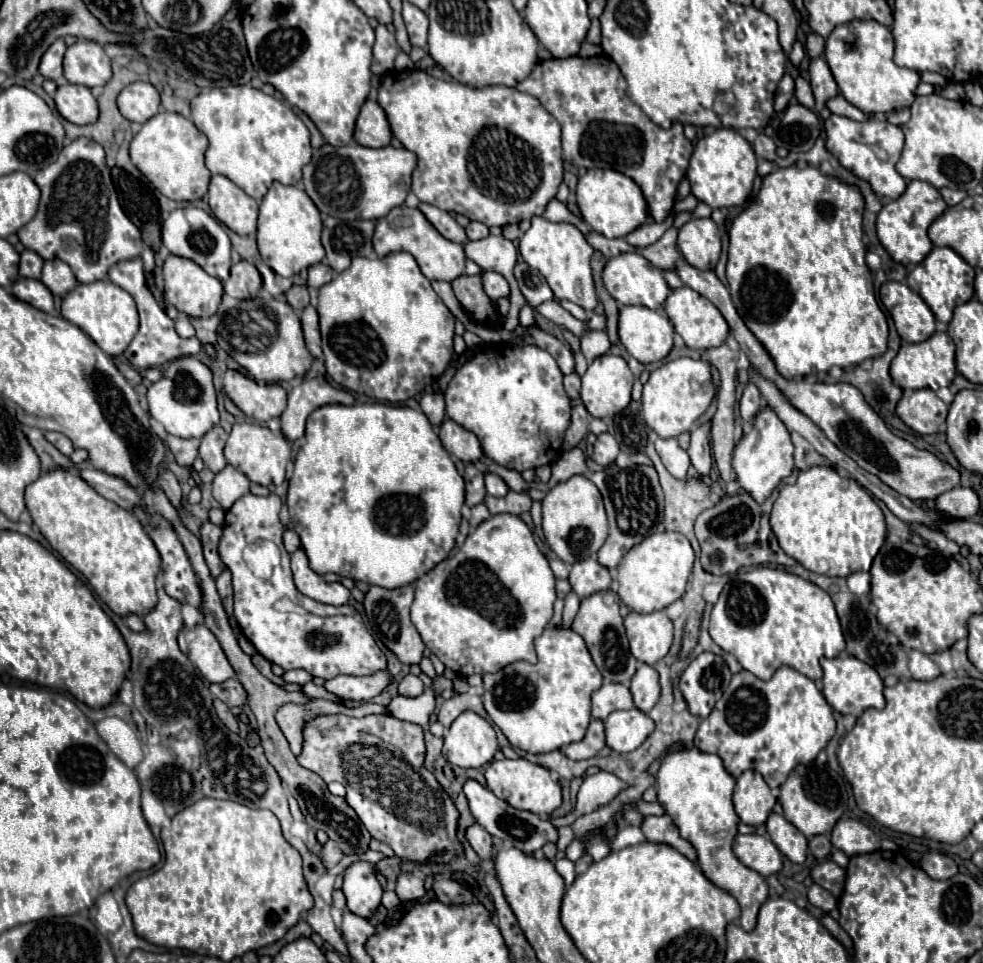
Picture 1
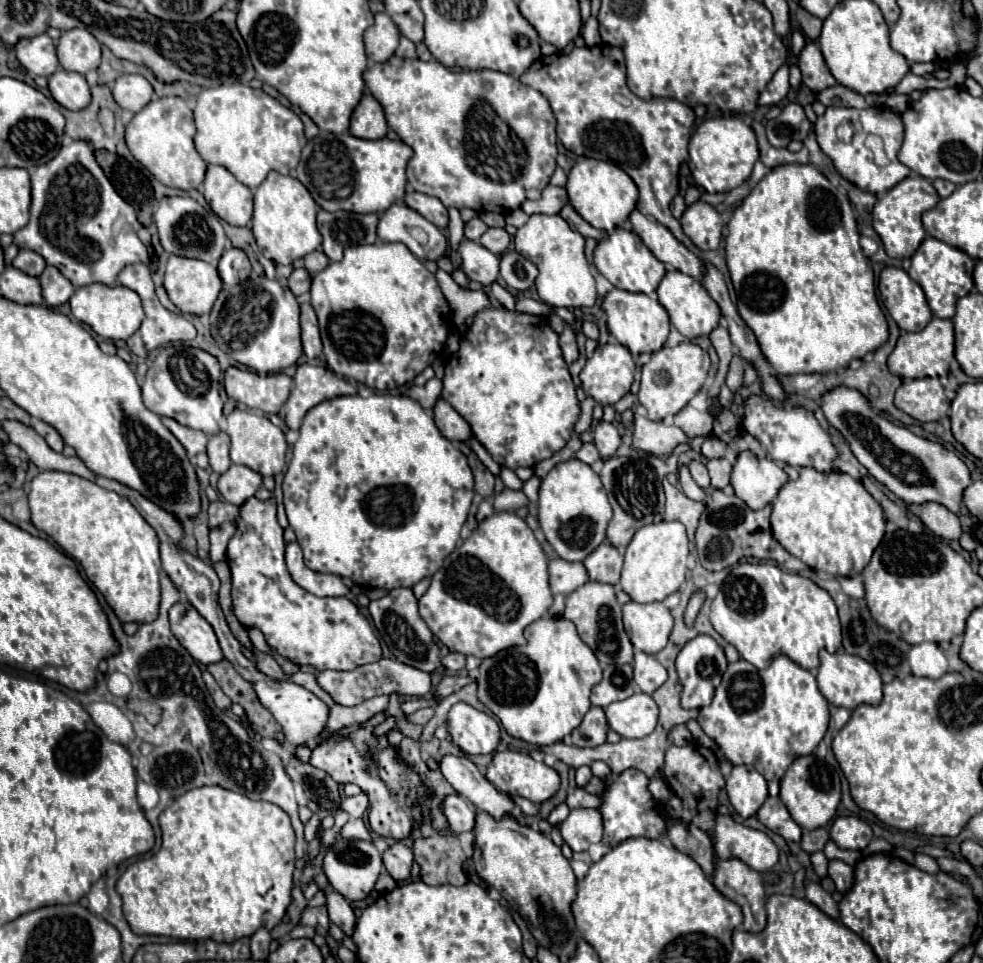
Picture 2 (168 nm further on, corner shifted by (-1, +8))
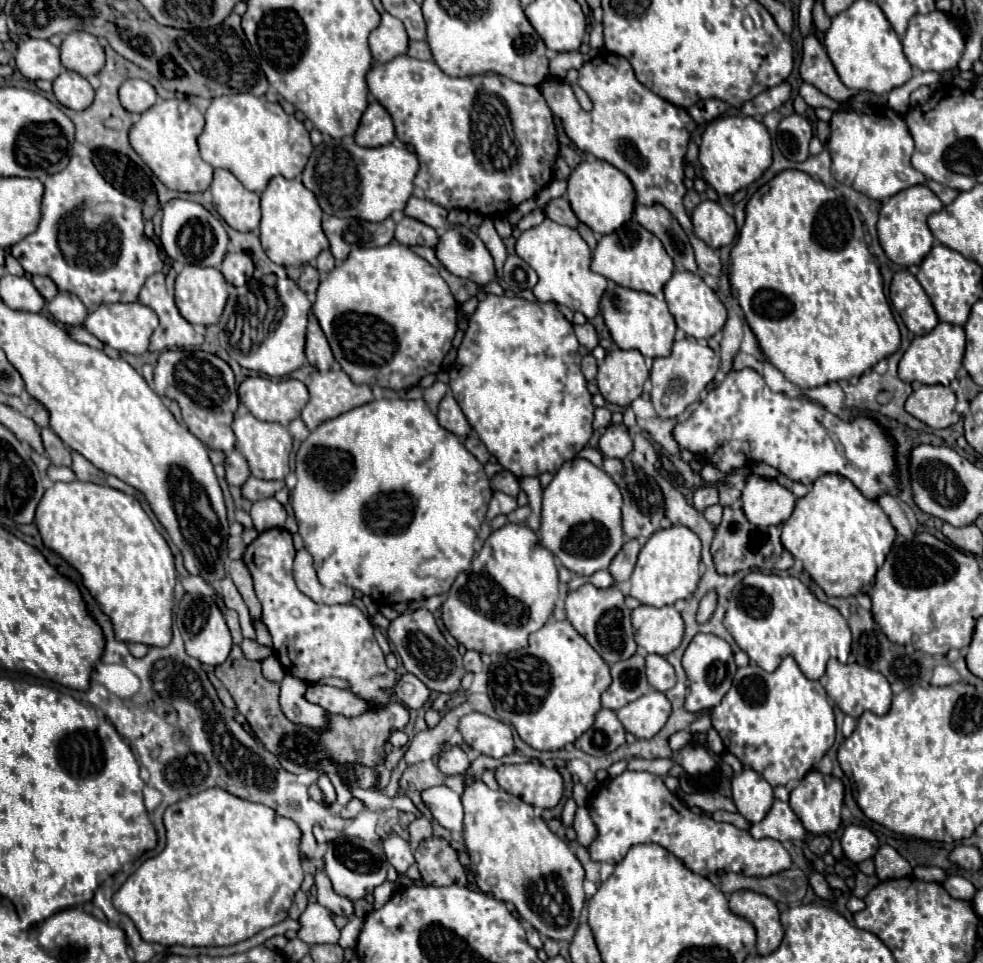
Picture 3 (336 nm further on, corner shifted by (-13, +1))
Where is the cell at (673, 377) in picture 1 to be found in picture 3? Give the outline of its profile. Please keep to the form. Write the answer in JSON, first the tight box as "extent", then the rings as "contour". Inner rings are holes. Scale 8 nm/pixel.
{"extent":[650,337,720,419],"contour":[[[692,337],[676,341],[670,357],[656,357],[650,371],[650,381],[652,381],[650,397],[656,415],[662,419],[678,417],[686,407],[690,407],[700,399],[702,391],[714,379],[718,367],[720,367],[720,357],[706,343],[700,343]]]}

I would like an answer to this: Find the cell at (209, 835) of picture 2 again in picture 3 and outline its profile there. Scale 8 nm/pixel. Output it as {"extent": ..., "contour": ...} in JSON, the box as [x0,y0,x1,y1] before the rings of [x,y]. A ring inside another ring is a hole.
{"extent":[114,787,304,947],"contour":[[[212,787],[212,789],[206,789],[202,793],[196,793],[196,795],[188,797],[188,799],[182,799],[182,801],[170,805],[166,809],[166,813],[164,813],[164,825],[166,825],[166,837],[168,837],[166,849],[160,855],[156,855],[152,859],[146,859],[138,867],[138,871],[132,873],[128,877],[128,881],[114,895],[114,907],[134,921],[134,925],[140,931],[140,937],[144,941],[160,943],[160,945],[166,945],[166,947],[172,947],[172,945],[186,945],[186,947],[234,945],[234,943],[240,943],[244,939],[250,939],[252,935],[260,933],[262,929],[272,927],[272,925],[284,921],[284,917],[288,917],[288,911],[292,907],[292,899],[294,899],[294,895],[300,889],[302,879],[304,879],[302,855],[300,855],[300,837],[302,837],[302,833],[300,833],[300,827],[292,819],[280,817],[274,809],[268,809],[266,805],[244,801],[244,799],[240,799],[236,795],[230,795],[228,791],[224,791],[220,787]]]}

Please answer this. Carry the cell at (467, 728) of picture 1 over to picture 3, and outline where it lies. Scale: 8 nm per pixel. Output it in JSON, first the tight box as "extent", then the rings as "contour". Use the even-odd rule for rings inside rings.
{"extent":[458,713,514,759],"contour":[[[468,713],[460,719],[458,725],[464,741],[480,751],[482,755],[500,759],[504,755],[510,755],[514,751],[514,739],[512,739],[512,729],[498,721],[492,719],[484,713]]]}

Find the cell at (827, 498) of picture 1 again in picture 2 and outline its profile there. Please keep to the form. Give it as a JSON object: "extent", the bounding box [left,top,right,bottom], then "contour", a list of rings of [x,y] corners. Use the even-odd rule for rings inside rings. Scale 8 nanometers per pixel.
{"extent":[772,468,884,576],"contour":[[[800,468],[800,478],[782,486],[778,498],[772,502],[772,534],[774,538],[796,558],[808,564],[812,570],[826,572],[830,576],[858,576],[870,562],[870,556],[884,536],[884,514],[880,504],[868,494],[868,490],[848,474],[842,472],[818,472],[814,468]]]}

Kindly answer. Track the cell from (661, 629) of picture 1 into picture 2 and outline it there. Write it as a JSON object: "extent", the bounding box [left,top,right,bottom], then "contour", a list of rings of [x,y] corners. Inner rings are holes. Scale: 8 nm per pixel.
{"extent":[622,600,674,654],"contour":[[[630,600],[624,604],[622,622],[632,646],[646,654],[660,652],[674,626],[672,614],[662,602],[638,604]]]}

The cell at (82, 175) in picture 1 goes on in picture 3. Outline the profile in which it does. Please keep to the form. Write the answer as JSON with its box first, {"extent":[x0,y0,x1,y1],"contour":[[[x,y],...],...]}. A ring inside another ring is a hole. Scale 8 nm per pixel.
{"extent":[12,155,164,311],"contour":[[[78,155],[70,159],[64,171],[54,173],[46,179],[40,225],[32,235],[24,237],[12,247],[12,255],[20,261],[26,273],[48,275],[60,291],[76,293],[88,307],[88,311],[94,311],[100,303],[136,301],[144,281],[164,267],[156,243],[144,235],[142,205],[136,199],[126,197],[124,193],[114,189],[94,167],[92,159]]]}

